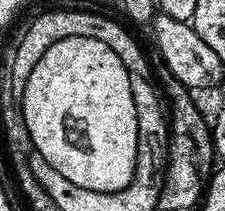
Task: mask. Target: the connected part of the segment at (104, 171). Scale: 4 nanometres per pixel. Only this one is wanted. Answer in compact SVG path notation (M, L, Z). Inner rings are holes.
M66 37L62 41L54 41L54 45L50 45L50 49L46 49L46 53L42 53L38 65L34 65L34 69L26 81L22 92L22 110L24 112L24 128L28 131L35 154L46 157L46 161L54 169L58 169L58 173L62 173L62 177L66 177L66 181L74 181L74 185L82 188L85 193L117 193L116 191L122 190L123 187L124 190L131 188L136 167L136 150L138 149L138 113L134 113L134 93L130 93L130 73L118 57L118 53L114 53L114 49L110 49L110 45L105 45L104 42L98 41L94 37Z

